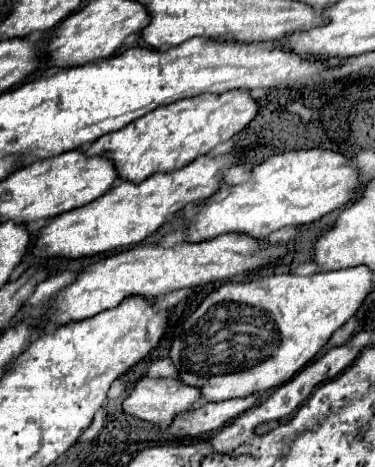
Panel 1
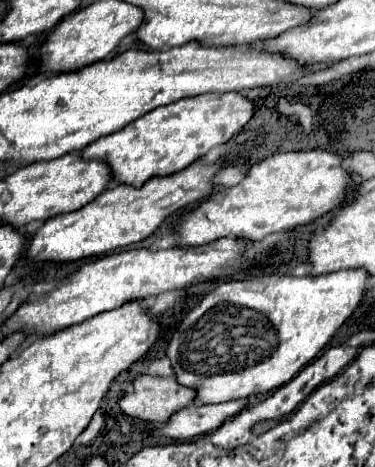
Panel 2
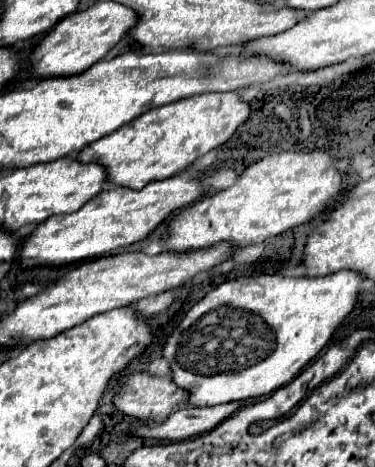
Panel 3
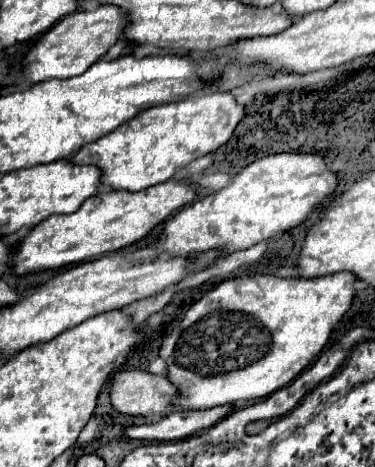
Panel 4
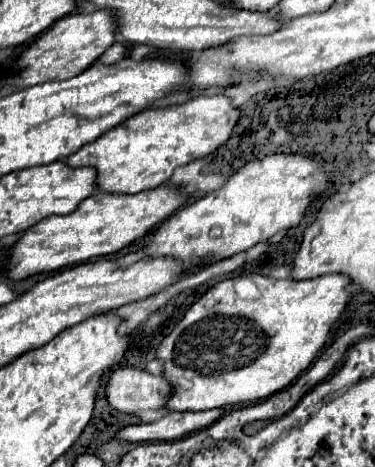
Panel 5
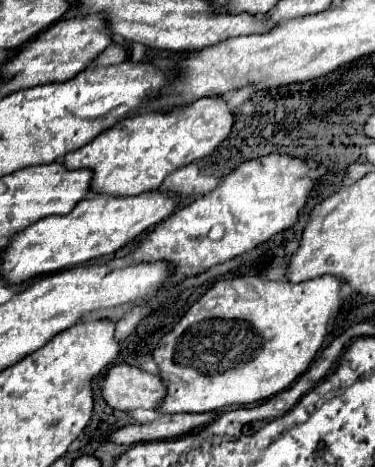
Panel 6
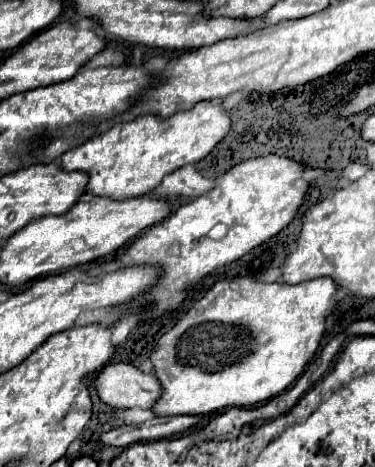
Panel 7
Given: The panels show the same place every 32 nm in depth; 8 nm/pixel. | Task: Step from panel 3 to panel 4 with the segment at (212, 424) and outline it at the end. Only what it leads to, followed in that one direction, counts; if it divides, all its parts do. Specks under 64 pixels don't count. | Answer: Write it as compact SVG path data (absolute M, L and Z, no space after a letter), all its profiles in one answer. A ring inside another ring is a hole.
M232 406L208 410L172 410L162 420L142 426L128 426L124 436L130 440L184 440L222 420Z

